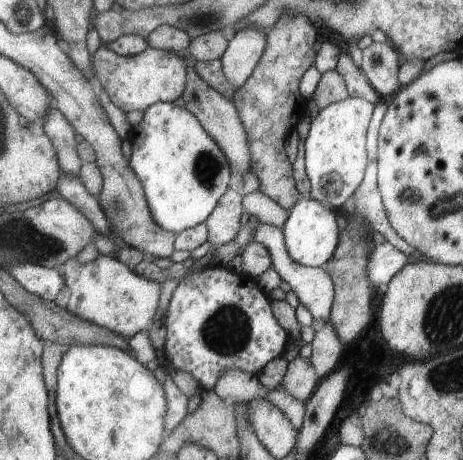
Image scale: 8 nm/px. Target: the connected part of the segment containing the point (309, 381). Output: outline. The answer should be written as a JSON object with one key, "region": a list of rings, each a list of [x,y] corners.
{"region":[[[296,354],[288,363],[281,386],[294,398],[306,402],[319,385],[320,380],[310,359]]]}

